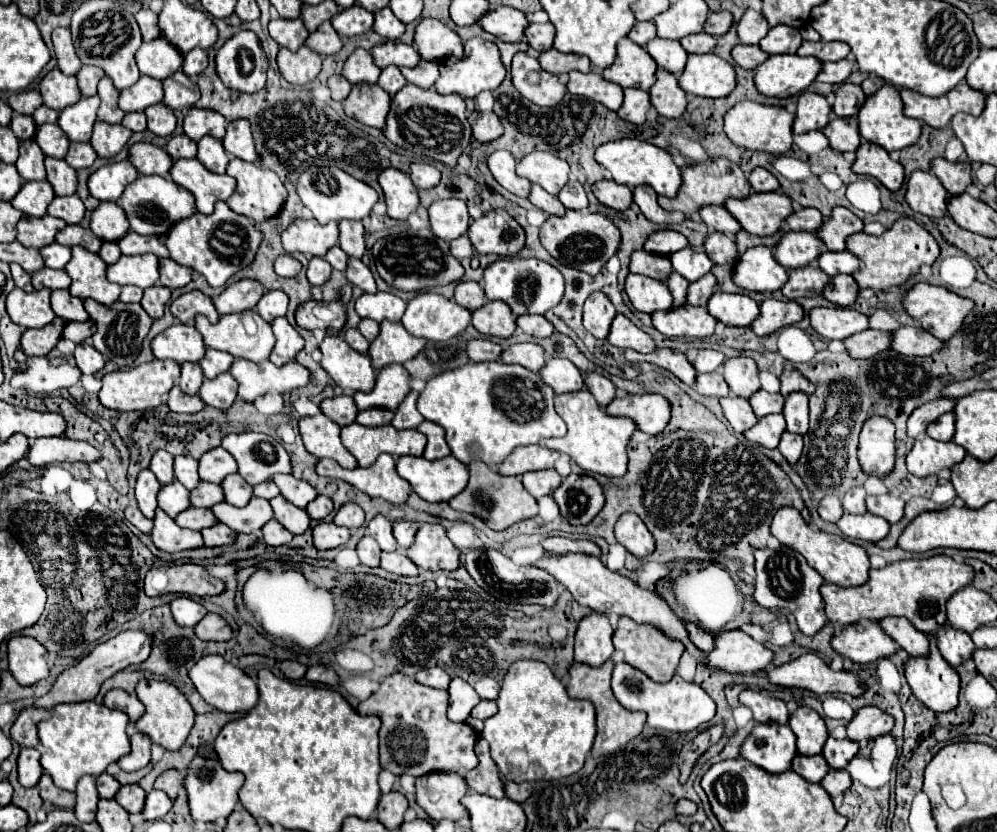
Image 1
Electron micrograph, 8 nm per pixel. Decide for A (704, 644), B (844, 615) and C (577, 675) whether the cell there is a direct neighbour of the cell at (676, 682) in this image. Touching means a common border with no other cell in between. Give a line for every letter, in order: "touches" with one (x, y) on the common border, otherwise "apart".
A: apart
B: apart
C: touches (619, 701)

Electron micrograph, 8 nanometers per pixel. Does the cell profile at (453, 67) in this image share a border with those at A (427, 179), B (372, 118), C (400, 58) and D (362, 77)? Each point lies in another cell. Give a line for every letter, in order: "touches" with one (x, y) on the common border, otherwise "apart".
A: apart
B: apart
C: apart
D: apart

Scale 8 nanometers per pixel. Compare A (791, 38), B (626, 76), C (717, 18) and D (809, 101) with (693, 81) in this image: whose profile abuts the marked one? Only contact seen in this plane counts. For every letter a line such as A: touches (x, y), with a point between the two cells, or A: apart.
A: apart
B: apart
C: apart
D: apart

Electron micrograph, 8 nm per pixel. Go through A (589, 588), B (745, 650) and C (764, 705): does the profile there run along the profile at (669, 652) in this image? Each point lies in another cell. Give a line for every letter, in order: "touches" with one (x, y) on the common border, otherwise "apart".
A: touches (656, 627)
B: apart
C: apart

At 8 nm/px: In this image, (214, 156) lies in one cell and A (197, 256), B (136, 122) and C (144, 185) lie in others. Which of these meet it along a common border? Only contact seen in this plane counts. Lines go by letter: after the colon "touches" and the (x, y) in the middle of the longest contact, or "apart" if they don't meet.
A: apart
B: apart
C: apart

